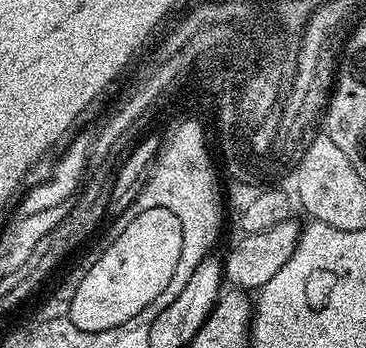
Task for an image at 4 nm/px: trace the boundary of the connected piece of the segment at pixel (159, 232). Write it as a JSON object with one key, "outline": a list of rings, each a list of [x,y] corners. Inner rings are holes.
{"outline":[[[165,208],[146,210],[123,225],[112,245],[87,265],[92,276],[80,278],[67,317],[86,331],[109,330],[129,322],[166,289],[182,247],[182,222]]]}

